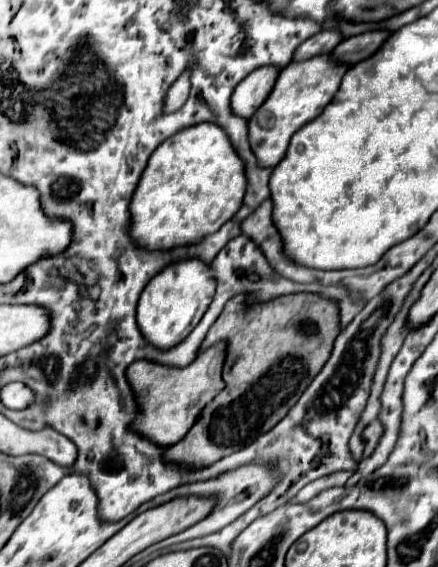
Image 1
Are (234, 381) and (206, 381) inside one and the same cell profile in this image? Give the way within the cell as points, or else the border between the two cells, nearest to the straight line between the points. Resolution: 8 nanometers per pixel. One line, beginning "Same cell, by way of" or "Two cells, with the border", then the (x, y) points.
Two cells, with the border (197, 420), (204, 407), (224, 390), (225, 383), (222, 377), (222, 369), (227, 355), (227, 342)

